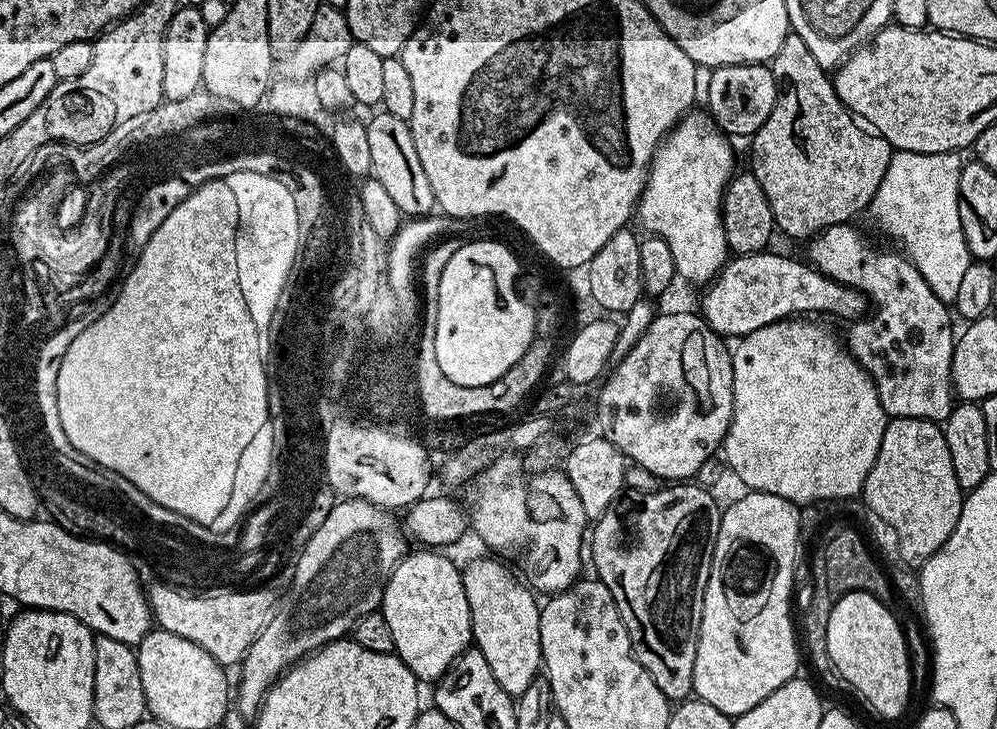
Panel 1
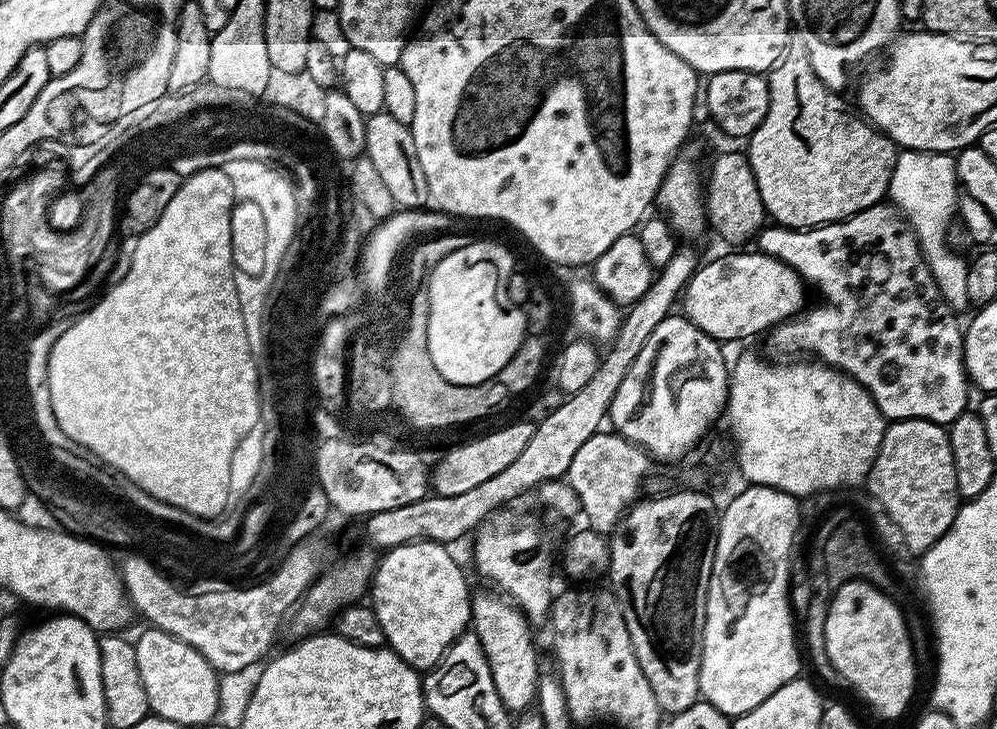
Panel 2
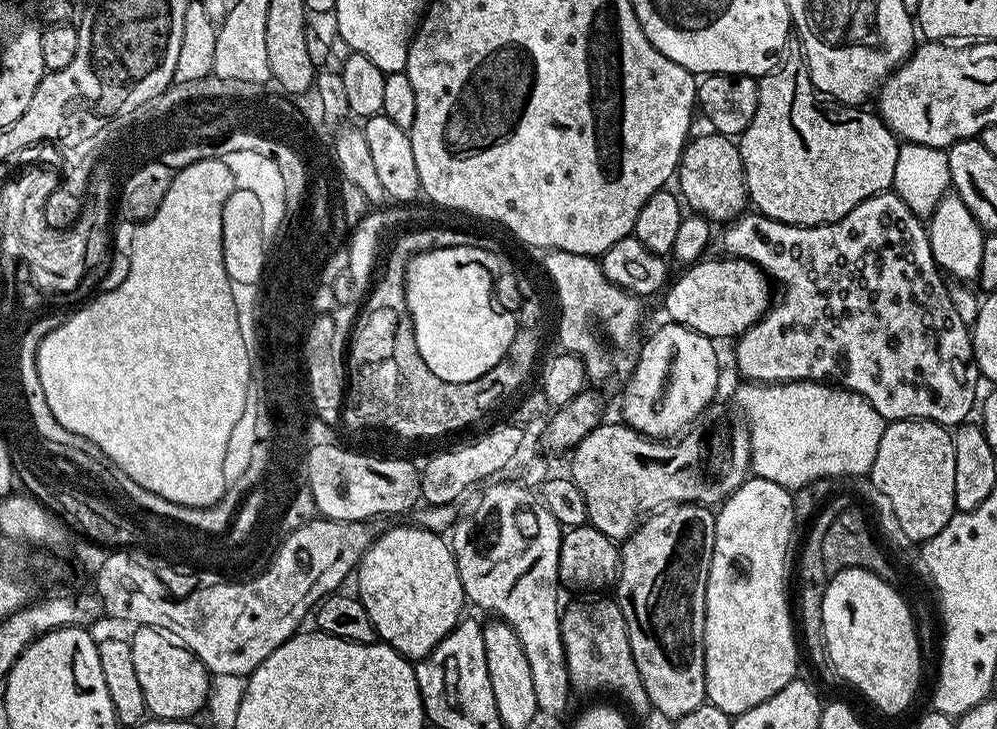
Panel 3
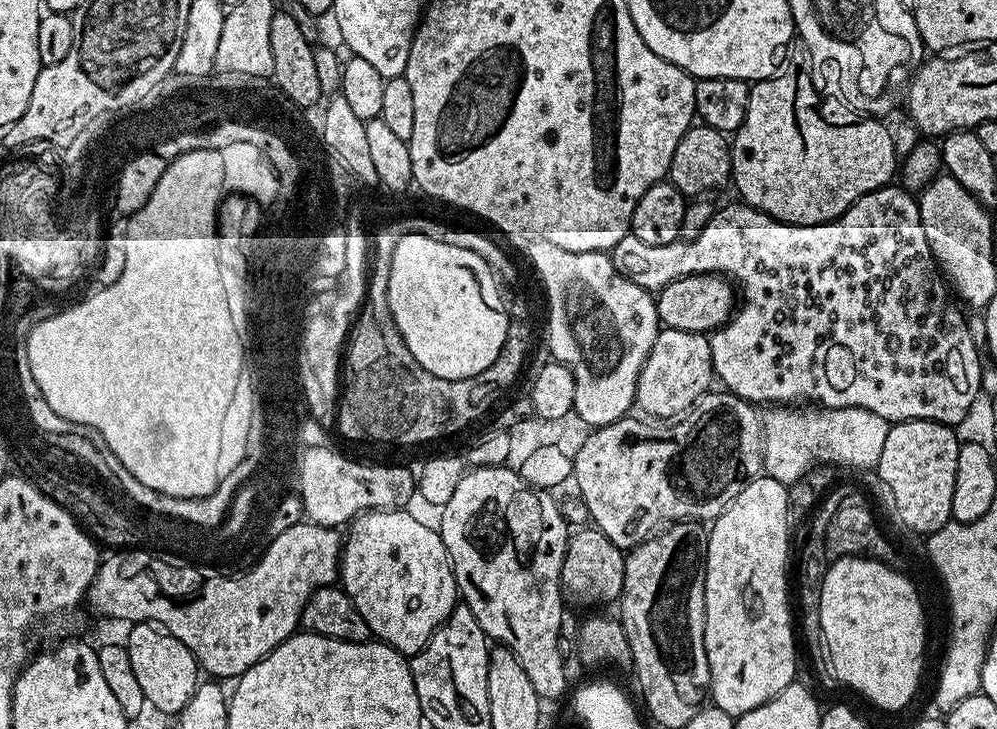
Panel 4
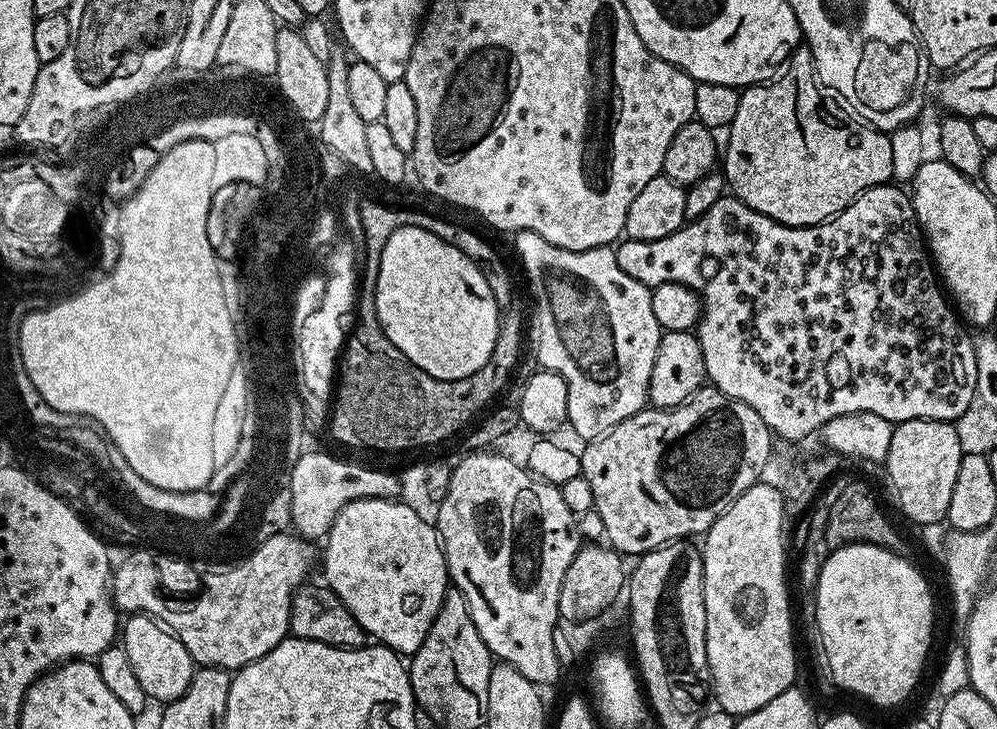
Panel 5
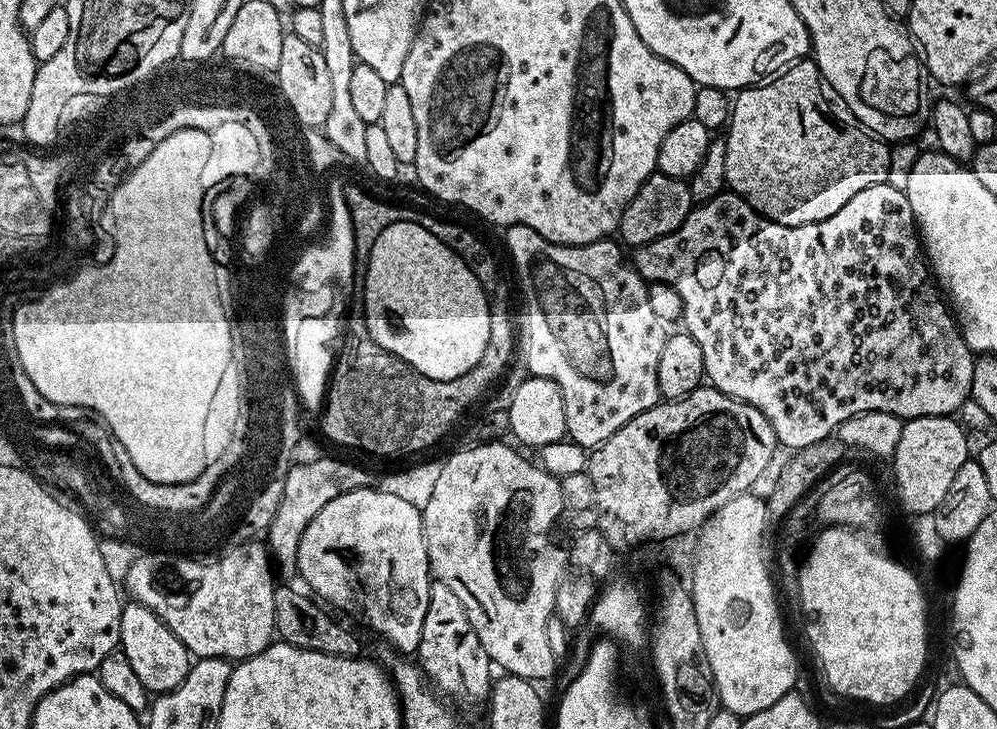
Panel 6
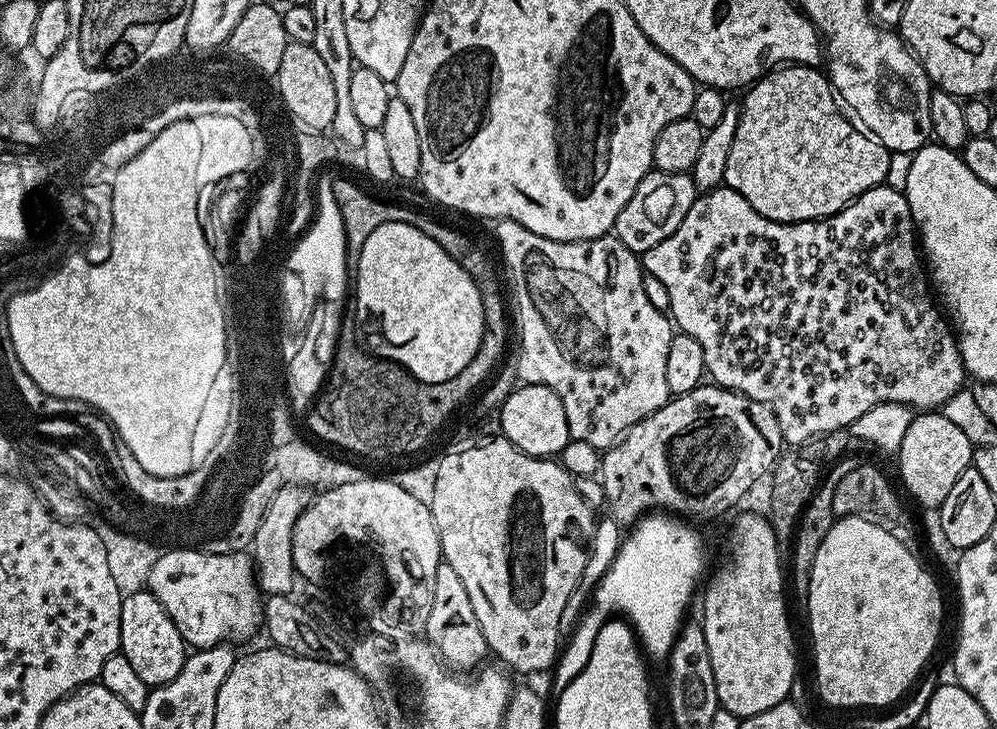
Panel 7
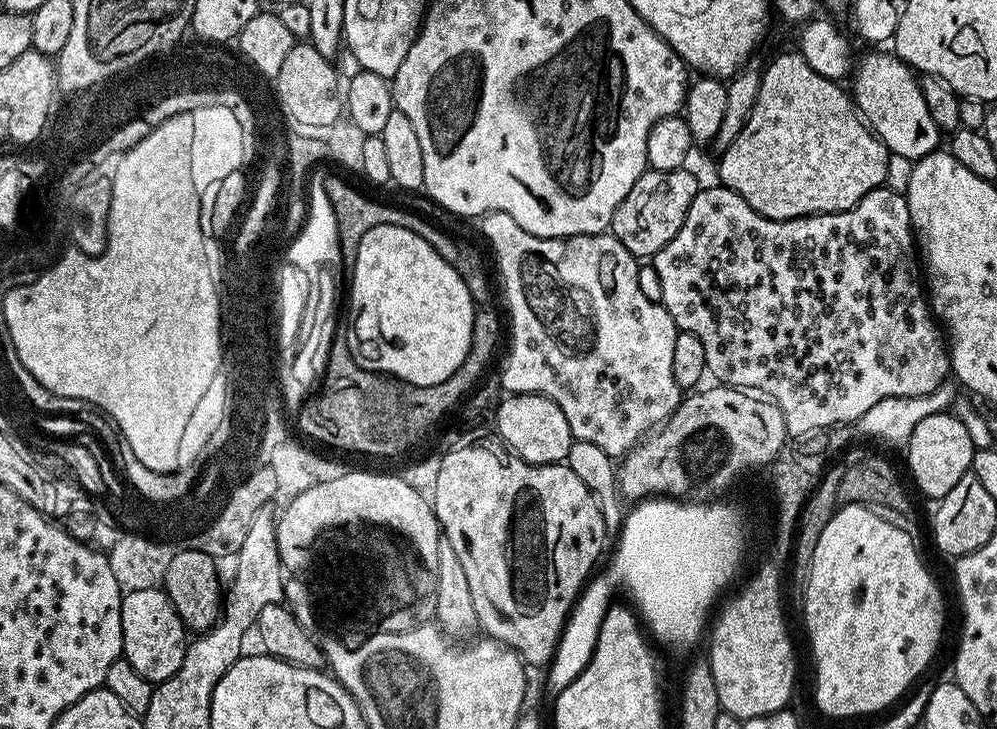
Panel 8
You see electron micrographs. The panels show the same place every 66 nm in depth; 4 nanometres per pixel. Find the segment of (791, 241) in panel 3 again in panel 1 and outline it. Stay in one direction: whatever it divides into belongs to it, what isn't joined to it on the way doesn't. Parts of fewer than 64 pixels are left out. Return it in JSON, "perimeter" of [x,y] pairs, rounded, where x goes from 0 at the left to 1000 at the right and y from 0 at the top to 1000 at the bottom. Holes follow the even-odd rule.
{"perimeter":[[[838,307],[809,331],[809,355],[815,368],[867,401],[874,413],[871,432],[850,446],[849,476],[877,524],[891,572],[946,579],[957,558],[955,492],[960,457],[955,455],[956,429],[937,403],[912,353],[910,357],[882,340],[855,311],[859,310]]]}

